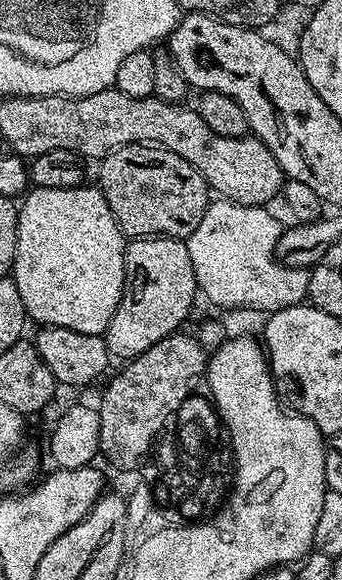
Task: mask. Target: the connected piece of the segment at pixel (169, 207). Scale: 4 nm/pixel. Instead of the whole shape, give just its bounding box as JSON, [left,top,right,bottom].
[96,144,212,240]

